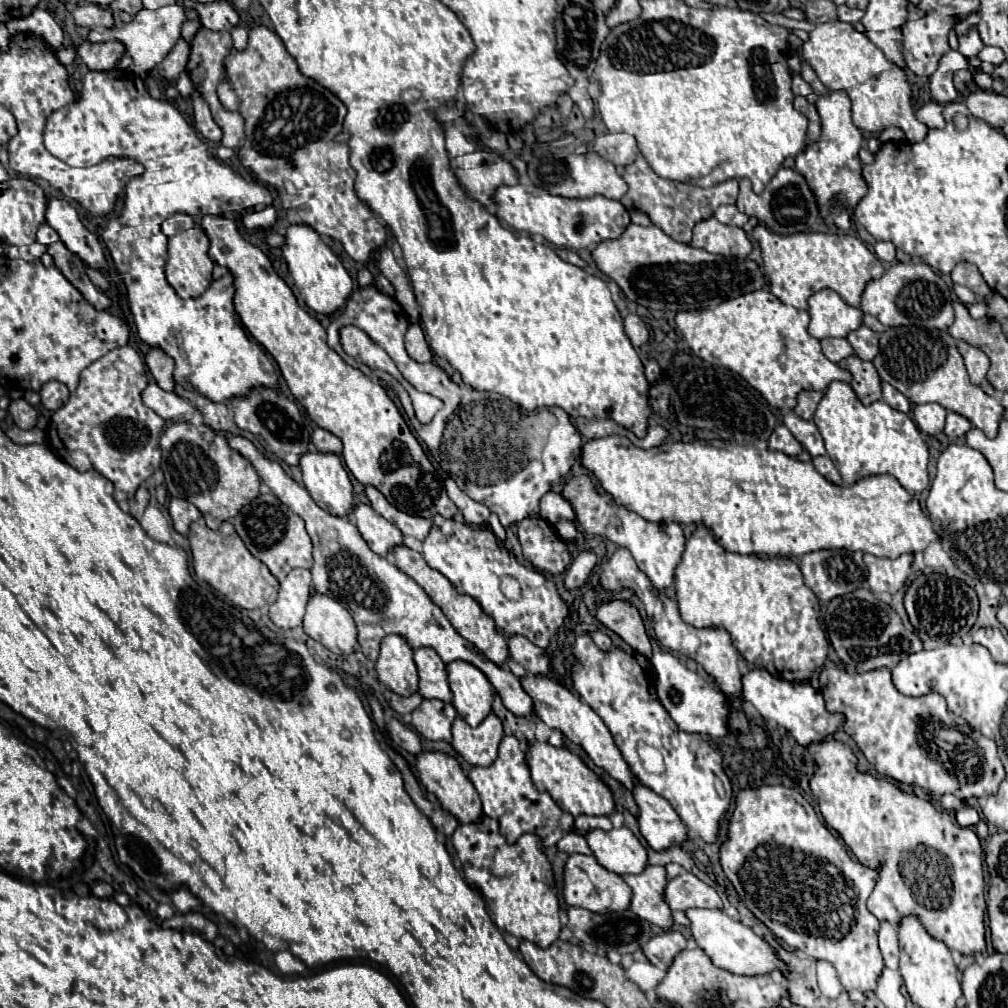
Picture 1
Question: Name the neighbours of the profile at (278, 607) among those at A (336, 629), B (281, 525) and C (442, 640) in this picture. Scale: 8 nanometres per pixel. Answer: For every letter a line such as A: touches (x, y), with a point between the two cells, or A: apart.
A: touches (305, 608)
B: touches (292, 569)
C: touches (311, 579)

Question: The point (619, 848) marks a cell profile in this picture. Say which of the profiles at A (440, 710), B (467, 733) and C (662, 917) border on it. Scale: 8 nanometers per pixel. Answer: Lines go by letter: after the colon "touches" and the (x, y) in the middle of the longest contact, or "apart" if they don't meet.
A: apart
B: apart
C: touches (634, 873)

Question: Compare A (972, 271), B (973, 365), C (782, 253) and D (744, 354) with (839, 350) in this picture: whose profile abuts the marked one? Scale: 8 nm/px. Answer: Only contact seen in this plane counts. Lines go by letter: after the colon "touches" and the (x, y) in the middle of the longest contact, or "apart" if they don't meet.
A: apart
B: apart
C: apart
D: touches (825, 355)

